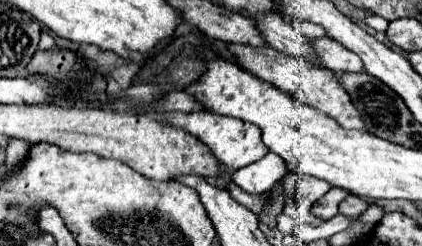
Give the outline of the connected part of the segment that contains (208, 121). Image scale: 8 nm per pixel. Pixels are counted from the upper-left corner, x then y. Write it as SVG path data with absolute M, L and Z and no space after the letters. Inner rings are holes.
M204 111L204 113L168 113L162 117L162 121L176 125L176 127L182 127L188 133L192 133L194 137L198 137L202 143L206 143L210 147L214 157L230 171L238 171L240 167L246 167L246 165L262 159L270 151L262 141L262 131L256 125L246 123L242 119Z

